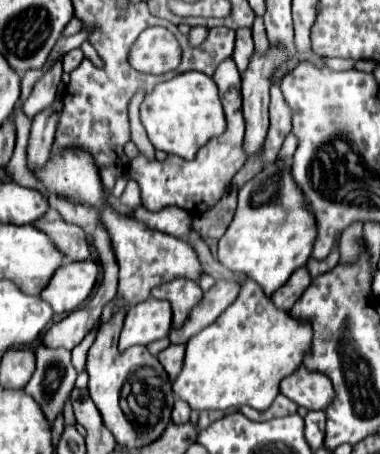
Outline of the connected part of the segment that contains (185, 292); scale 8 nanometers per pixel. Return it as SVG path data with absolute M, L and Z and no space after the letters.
M172 280L164 286L156 286L152 288L150 292L154 298L164 298L172 304L172 312L174 312L174 318L172 318L172 324L176 328L180 328L194 306L200 304L202 300L202 290L198 284L192 284L190 280Z

